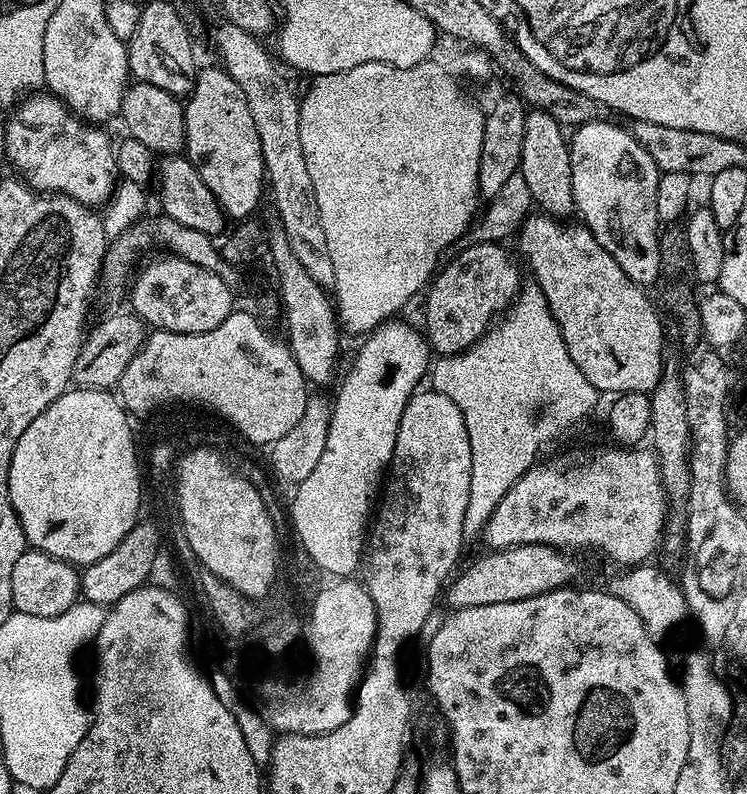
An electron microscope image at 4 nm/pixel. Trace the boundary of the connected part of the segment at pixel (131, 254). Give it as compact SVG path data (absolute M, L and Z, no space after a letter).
M157 214L157 216L149 215L147 218L141 219L139 222L127 228L121 236L115 237L109 243L108 252L104 256L104 264L100 267L100 274L103 283L108 284L124 284L127 285L130 280L128 271L132 268L132 263L136 260L136 252L140 252L143 248L148 248L155 242L160 248L168 248L171 255L180 256L186 262L194 262L198 266L202 266L211 272L223 273L226 265L220 259L218 250L216 249L216 240L213 237L202 234L202 230L191 228L190 226L182 226L178 222L174 222L169 216Z

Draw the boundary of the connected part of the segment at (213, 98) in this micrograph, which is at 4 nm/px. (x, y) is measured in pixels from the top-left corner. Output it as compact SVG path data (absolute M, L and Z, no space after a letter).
M201 67L196 74L196 85L186 97L184 104L184 148L192 165L202 174L202 182L210 186L210 194L218 198L225 217L248 218L260 204L260 195L266 192L264 175L264 159L262 146L258 142L258 130L254 130L254 117L250 115L250 102L246 102L246 94L242 94L242 86L230 78L223 67Z

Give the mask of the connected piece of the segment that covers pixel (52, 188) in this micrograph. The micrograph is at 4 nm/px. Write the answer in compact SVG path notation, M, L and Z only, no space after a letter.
M28 94L23 97L11 109L12 117L8 120L8 125L4 128L4 152L8 155L8 160L10 163L16 167L15 175L19 179L23 180L25 184L29 184L31 188L36 189L37 192L50 192L53 194L59 194L61 196L69 196L74 198L78 202L87 204L89 206L104 206L107 205L108 201L111 200L113 192L116 190L116 185L118 183L118 167L116 164L116 144L114 140L111 140L106 133L103 132L103 127L97 126L92 122L85 122L80 119L76 113L69 110L68 105L64 101L59 100L57 96L51 94L43 94L44 96L36 96L40 94Z

